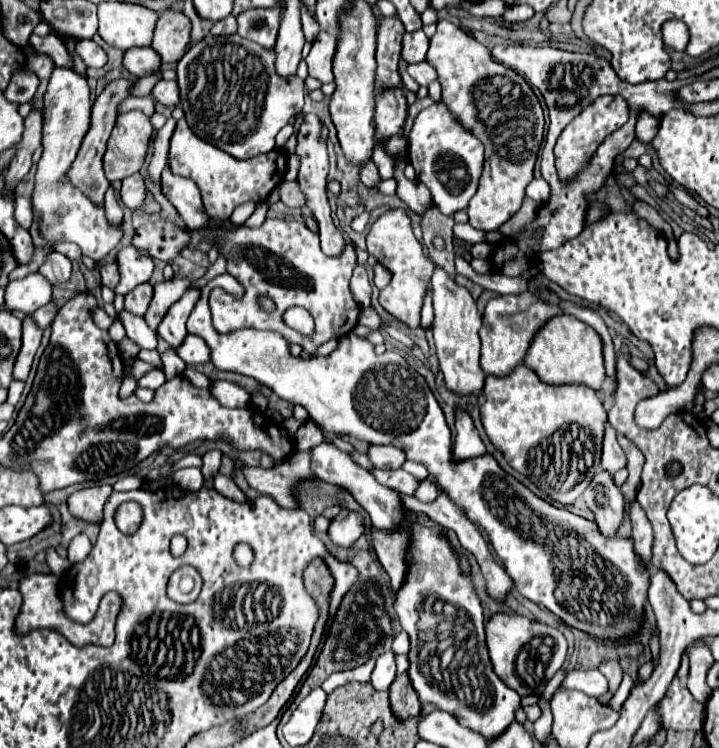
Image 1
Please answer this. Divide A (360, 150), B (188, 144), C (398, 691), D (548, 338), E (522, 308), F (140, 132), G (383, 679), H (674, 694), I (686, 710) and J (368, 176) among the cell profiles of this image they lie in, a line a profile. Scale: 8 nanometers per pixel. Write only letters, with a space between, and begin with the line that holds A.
A
B
C
D
E
F
G
H I
J

